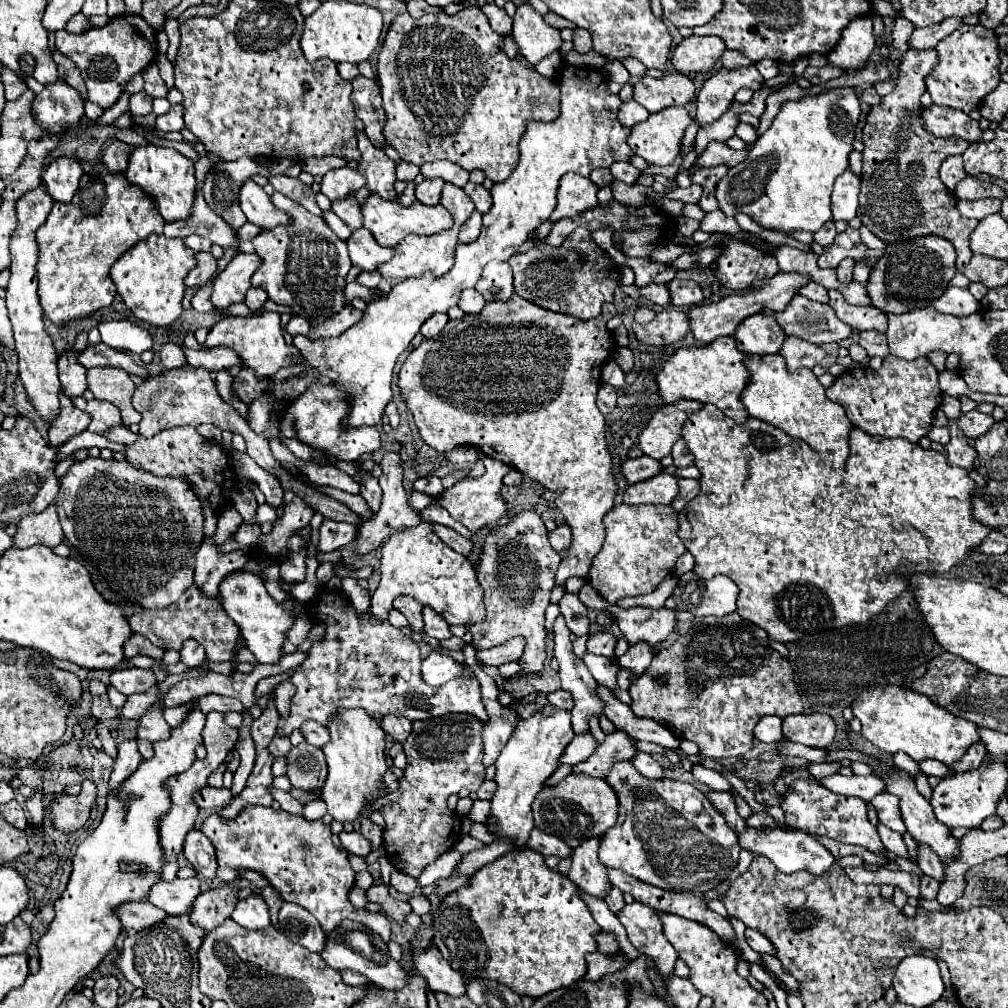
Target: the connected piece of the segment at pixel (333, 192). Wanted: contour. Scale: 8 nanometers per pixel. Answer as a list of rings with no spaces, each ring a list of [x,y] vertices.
[[[340,167],[340,169],[328,171],[322,177],[320,185],[322,185],[322,193],[330,201],[340,201],[340,199],[346,199],[348,195],[354,195],[360,187],[364,187],[366,179],[358,171],[352,171],[348,167]]]

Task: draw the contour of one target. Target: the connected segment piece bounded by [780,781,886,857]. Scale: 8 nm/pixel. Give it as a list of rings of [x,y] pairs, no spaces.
[[[794,781],[788,793],[782,797],[780,807],[786,813],[786,825],[796,831],[802,831],[808,835],[826,835],[840,843],[862,845],[864,849],[886,857],[886,847],[882,845],[876,827],[868,821],[866,803],[860,797],[832,793],[818,781]]]

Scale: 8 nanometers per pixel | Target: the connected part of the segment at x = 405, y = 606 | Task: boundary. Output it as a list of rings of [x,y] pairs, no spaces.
[[[398,597],[398,599],[394,599],[394,607],[408,619],[410,627],[416,633],[424,631],[424,621],[422,621],[422,609],[424,607],[414,597]]]

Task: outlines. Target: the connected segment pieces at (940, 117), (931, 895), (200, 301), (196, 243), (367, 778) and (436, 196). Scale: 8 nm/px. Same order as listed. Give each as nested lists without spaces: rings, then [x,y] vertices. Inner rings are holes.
[[[932,105],[922,111],[922,117],[924,117],[926,129],[932,135],[958,137],[958,139],[966,139],[968,143],[976,143],[982,139],[982,129],[978,121],[972,121],[966,113],[958,109],[946,109],[946,107]]]
[[[926,875],[922,877],[922,881],[920,881],[920,897],[922,899],[936,899],[938,889],[940,889],[940,883],[936,879],[930,879]]]
[[[212,283],[202,285],[202,287],[198,289],[198,293],[194,295],[194,299],[192,299],[192,307],[194,307],[196,311],[212,311],[214,305],[212,305],[212,301],[210,301],[210,295],[212,295]]]
[[[188,235],[188,237],[184,237],[184,243],[186,243],[186,247],[190,247],[194,251],[210,251],[210,247],[212,247],[212,243],[200,235]]]
[[[344,711],[330,723],[332,741],[322,749],[328,761],[328,779],[322,787],[322,801],[328,805],[328,813],[340,823],[356,821],[370,797],[380,799],[384,789],[384,773],[388,769],[386,763],[386,733],[380,723],[366,715],[366,711]]]
[[[424,179],[420,185],[416,185],[416,199],[424,205],[438,205],[442,195],[444,181],[442,179]]]

